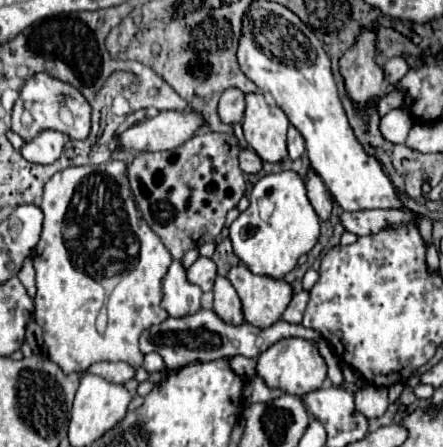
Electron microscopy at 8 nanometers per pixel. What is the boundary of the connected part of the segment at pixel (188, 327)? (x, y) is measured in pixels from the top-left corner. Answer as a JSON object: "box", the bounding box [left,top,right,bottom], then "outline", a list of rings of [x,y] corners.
{"box":[141,292,321,368],"outline":[[[205,292],[202,296],[202,308],[197,310],[197,314],[187,314],[185,318],[173,318],[169,316],[165,322],[157,324],[157,326],[149,326],[149,330],[145,330],[145,334],[141,334],[141,352],[149,354],[149,352],[157,352],[161,354],[161,358],[165,360],[165,364],[169,368],[179,368],[185,366],[189,362],[201,360],[217,360],[223,356],[247,356],[247,358],[257,358],[261,352],[265,352],[269,346],[273,346],[275,342],[283,340],[283,338],[307,338],[313,342],[321,340],[321,334],[317,334],[317,330],[309,330],[301,324],[289,324],[285,320],[279,320],[277,324],[269,326],[269,328],[257,328],[251,324],[241,324],[241,326],[231,326],[225,324],[215,312],[212,310],[213,292]]]}

